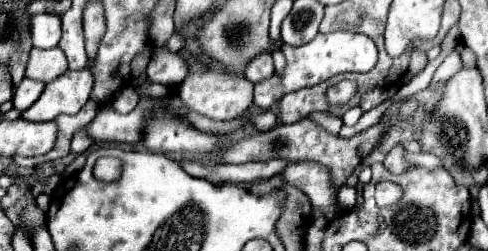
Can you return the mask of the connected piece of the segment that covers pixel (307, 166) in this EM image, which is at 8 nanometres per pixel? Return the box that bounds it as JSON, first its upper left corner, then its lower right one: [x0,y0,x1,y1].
[281,161,341,221]

